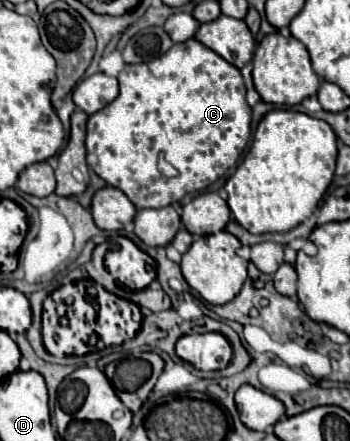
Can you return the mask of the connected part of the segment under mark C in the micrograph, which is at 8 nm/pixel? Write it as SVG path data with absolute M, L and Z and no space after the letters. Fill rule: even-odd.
M190 38L188 42L180 42L174 44L164 56L154 58L152 62L144 62L144 64L126 64L124 70L118 74L118 82L120 82L120 94L114 102L110 102L108 106L104 106L102 110L98 110L96 114L92 114L88 118L88 126L86 126L86 162L88 166L110 186L120 188L130 202L136 206L136 210L140 208L162 208L162 206L170 206L172 202L178 202L184 198L186 192L203 191L216 182L220 176L224 176L244 154L248 140L250 140L250 120L252 120L252 110L246 102L246 88L244 88L244 80L242 74L236 66L232 66L230 62L226 62L224 58L220 58L216 52L208 50L206 46L202 46L200 42L196 42L194 38ZM158 152L166 154L166 160L180 172L178 178L164 178L158 168L156 168L156 160L158 160Z

